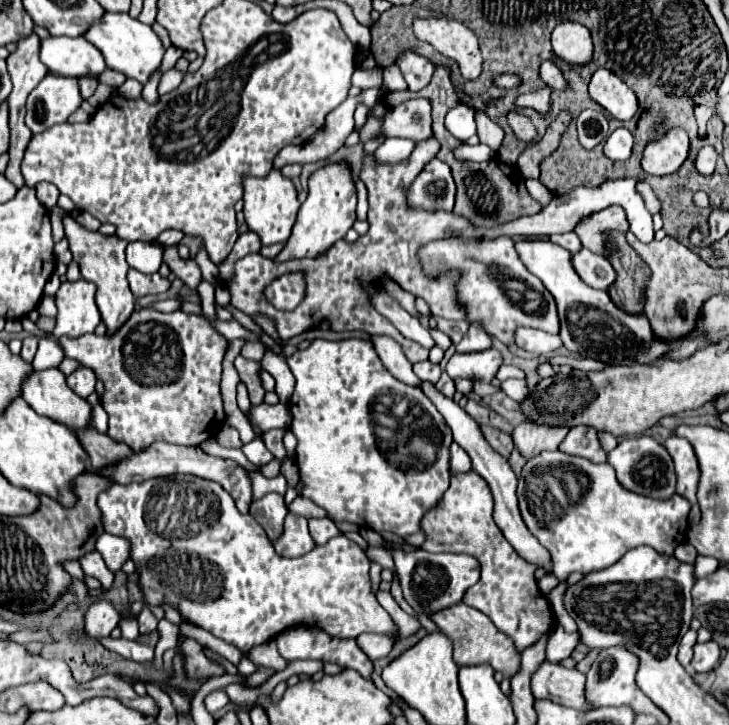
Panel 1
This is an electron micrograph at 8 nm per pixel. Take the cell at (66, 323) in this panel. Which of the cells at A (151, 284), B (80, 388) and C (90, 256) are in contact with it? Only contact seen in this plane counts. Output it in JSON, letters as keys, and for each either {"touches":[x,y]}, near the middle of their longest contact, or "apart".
{"A":"apart","B":"apart","C":{"touches":[94,295]}}

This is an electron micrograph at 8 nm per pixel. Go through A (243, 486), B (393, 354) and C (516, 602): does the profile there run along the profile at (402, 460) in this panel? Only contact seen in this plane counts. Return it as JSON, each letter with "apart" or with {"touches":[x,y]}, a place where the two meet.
{"A":"apart","B":{"touches":[387,369]},"C":{"touches":[439,502]}}

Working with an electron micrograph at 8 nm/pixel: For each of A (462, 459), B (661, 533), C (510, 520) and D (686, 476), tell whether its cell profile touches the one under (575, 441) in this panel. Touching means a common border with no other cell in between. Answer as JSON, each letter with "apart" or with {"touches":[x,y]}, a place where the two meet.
{"A":"apart","B":{"touches":[581,457]},"C":"apart","D":"apart"}

